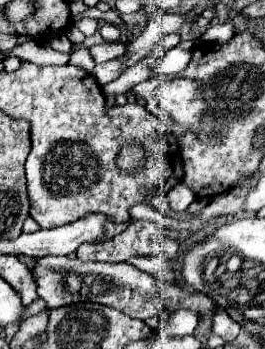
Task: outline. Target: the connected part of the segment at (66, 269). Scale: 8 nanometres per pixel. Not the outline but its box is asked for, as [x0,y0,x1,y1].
[31,255,215,319]

